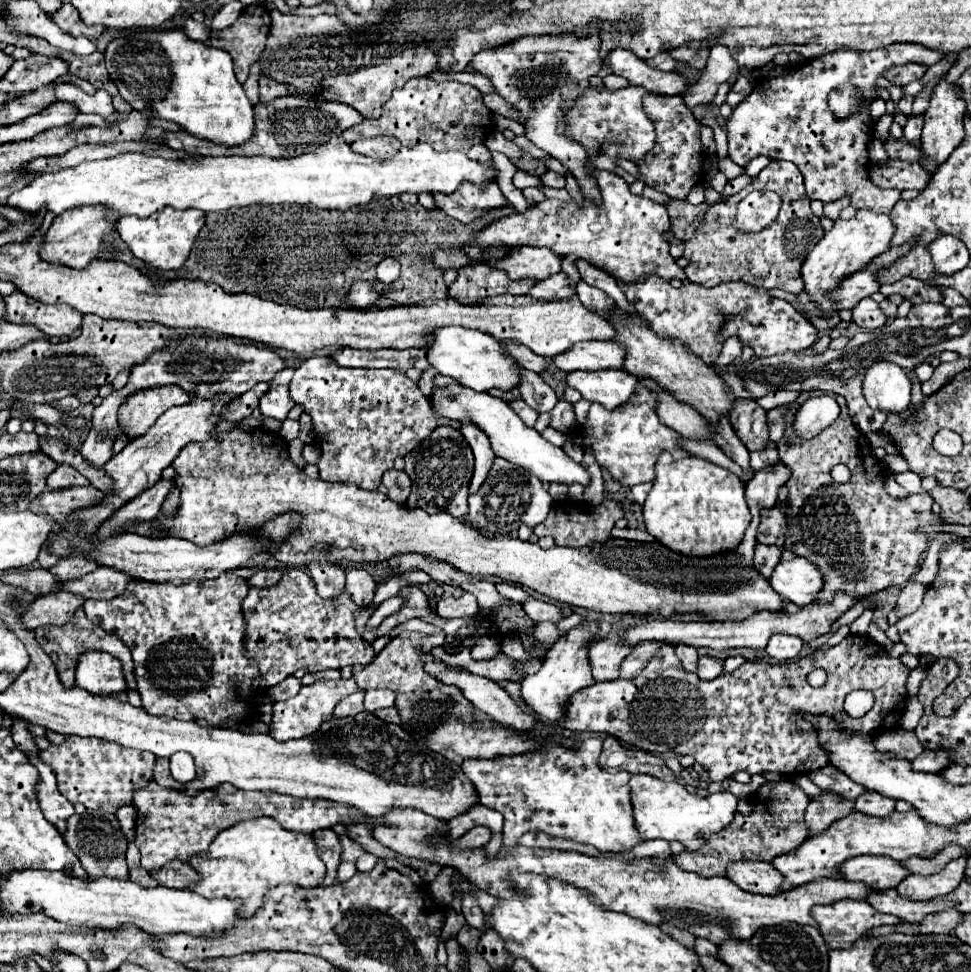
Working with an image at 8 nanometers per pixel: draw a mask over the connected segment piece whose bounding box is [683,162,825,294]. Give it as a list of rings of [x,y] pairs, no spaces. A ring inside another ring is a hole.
[[[771,162],[755,176],[751,186],[759,190],[775,190],[781,196],[783,206],[775,224],[771,224],[757,236],[739,234],[733,224],[738,204],[736,195],[722,198],[707,210],[693,238],[685,242],[683,258],[689,260],[689,264],[685,266],[685,274],[691,282],[703,286],[717,286],[737,280],[763,288],[781,288],[785,292],[797,294],[805,288],[801,266],[807,254],[825,234],[821,220],[809,208],[809,198],[803,188],[803,176],[793,166],[793,162]]]

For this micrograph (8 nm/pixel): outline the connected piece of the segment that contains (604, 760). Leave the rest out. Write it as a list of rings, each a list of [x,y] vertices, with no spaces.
[[[615,736],[605,738],[599,764],[609,772],[627,770],[631,774],[651,774],[661,780],[675,780],[675,774],[667,768],[661,756],[623,746]]]

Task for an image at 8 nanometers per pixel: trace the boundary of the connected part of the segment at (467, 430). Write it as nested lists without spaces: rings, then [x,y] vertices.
[[[463,422],[461,424],[461,434],[465,436],[465,440],[469,442],[471,450],[473,450],[473,456],[475,456],[475,474],[471,478],[471,486],[469,486],[469,492],[473,494],[485,480],[491,464],[493,464],[493,450],[491,450],[491,444],[489,444],[489,438],[487,434],[477,428],[473,422]]]

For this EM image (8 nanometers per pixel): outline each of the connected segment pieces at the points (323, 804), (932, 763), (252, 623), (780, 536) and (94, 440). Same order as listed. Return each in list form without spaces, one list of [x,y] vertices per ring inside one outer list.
[[[149,780],[145,788],[133,792],[135,798],[135,844],[141,850],[141,866],[147,872],[159,870],[173,860],[189,862],[195,854],[201,854],[217,838],[217,834],[233,824],[249,818],[271,816],[287,830],[311,834],[333,824],[349,824],[361,820],[365,814],[349,804],[324,799],[300,799],[275,792],[247,792],[237,790],[233,794],[217,794],[215,790],[201,790],[189,796],[179,788],[161,788],[155,780]]]
[[[925,752],[919,754],[915,760],[911,760],[915,770],[923,770],[923,772],[939,772],[941,768],[947,768],[949,762],[945,758],[925,758]]]
[[[305,568],[285,570],[279,584],[275,584],[271,588],[249,586],[249,594],[243,600],[243,612],[245,612],[245,622],[247,622],[247,652],[249,652],[249,658],[255,658],[259,662],[257,686],[261,686],[261,688],[279,684],[281,680],[285,680],[285,676],[291,676],[299,668],[305,668],[307,672],[319,672],[325,668],[371,664],[377,656],[371,642],[363,640],[361,634],[357,632],[355,618],[361,612],[361,608],[351,600],[351,594],[347,590],[343,590],[333,600],[321,598],[317,594],[313,578],[307,574]]]
[[[777,506],[761,512],[761,524],[759,524],[759,534],[757,534],[757,540],[761,544],[773,544],[773,546],[783,548],[785,530],[787,530],[787,522],[785,522],[783,512]]]
[[[89,432],[79,452],[85,458],[85,462],[89,462],[95,468],[101,468],[101,464],[105,464],[105,460],[113,456],[111,448],[113,440],[101,440],[101,436],[93,436],[93,432]]]

